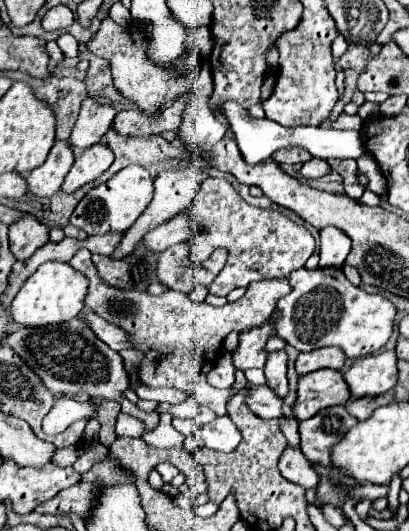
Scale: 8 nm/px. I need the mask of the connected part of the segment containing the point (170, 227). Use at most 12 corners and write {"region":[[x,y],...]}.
{"region":[[186,211],[144,235],[156,253],[190,239]]}

